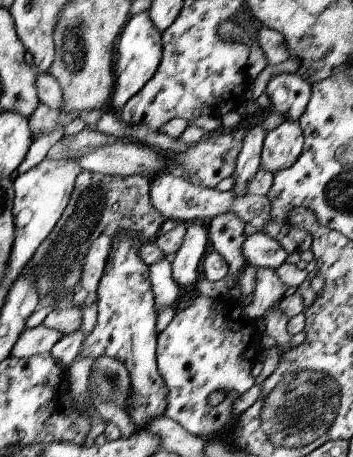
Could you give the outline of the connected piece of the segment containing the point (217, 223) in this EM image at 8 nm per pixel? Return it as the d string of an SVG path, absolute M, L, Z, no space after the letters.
M233 213L220 214L206 221L209 232L210 249L218 252L228 264L229 274L226 281L230 287L237 286L235 280L245 267L245 259L241 249L244 243L245 223Z

